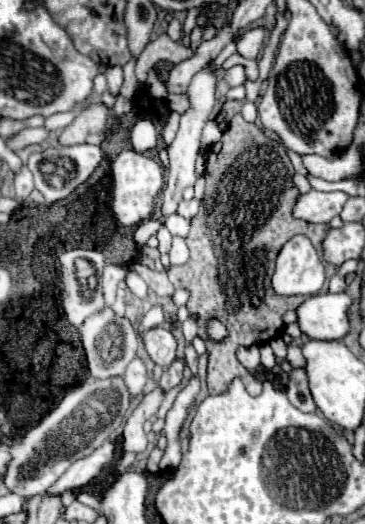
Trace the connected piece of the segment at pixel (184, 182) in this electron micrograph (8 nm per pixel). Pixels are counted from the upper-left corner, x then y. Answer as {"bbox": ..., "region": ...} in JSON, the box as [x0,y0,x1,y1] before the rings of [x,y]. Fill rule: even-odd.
{"bbox":[162,62,216,214],"region":[[[208,62],[200,72],[196,72],[196,76],[190,82],[190,88],[186,92],[188,100],[190,100],[190,108],[182,114],[180,120],[180,130],[174,138],[174,142],[168,146],[168,156],[170,156],[170,168],[168,168],[168,176],[166,176],[166,186],[162,190],[162,214],[174,214],[178,208],[178,202],[182,200],[182,192],[186,186],[194,186],[196,176],[194,176],[194,162],[196,162],[196,154],[200,150],[200,132],[204,128],[204,124],[208,122],[210,112],[214,110],[216,98],[214,98],[214,88],[216,88],[216,64]]]}

